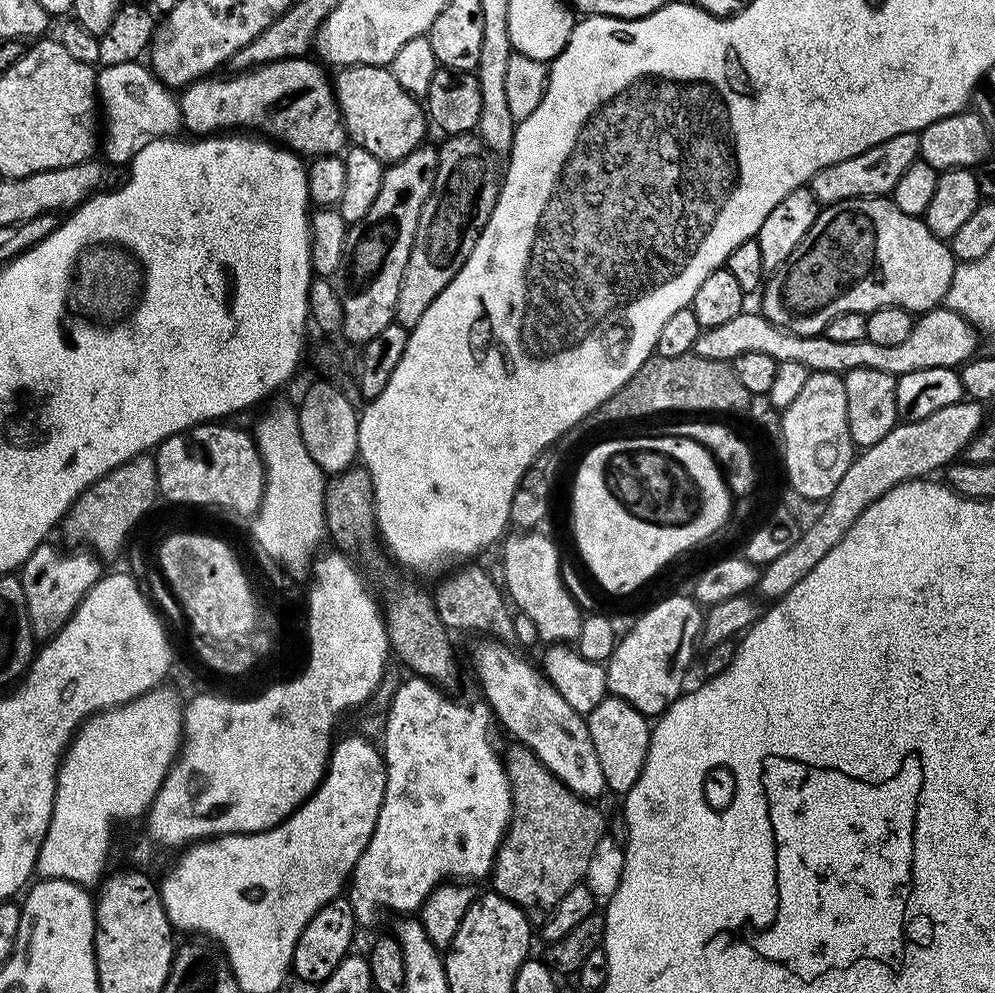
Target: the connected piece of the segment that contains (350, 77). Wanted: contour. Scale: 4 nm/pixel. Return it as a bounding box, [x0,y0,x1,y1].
[334,64,430,166]

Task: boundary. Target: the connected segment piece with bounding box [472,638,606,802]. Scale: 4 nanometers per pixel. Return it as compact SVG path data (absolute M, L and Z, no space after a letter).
M491 638L479 641L481 644L472 652L472 664L476 667L476 676L480 679L480 688L484 691L483 699L492 710L492 715L513 736L517 745L529 748L544 765L558 777L574 794L592 802L606 792L601 763L590 738L588 721L583 715L570 708L562 694L551 684L539 667L527 664L516 652L511 652L507 643Z

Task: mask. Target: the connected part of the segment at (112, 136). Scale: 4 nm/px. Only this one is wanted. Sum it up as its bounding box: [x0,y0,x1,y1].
[96,61,181,166]

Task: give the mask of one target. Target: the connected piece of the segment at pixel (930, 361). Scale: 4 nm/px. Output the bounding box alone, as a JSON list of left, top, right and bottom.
[693,306,978,377]

